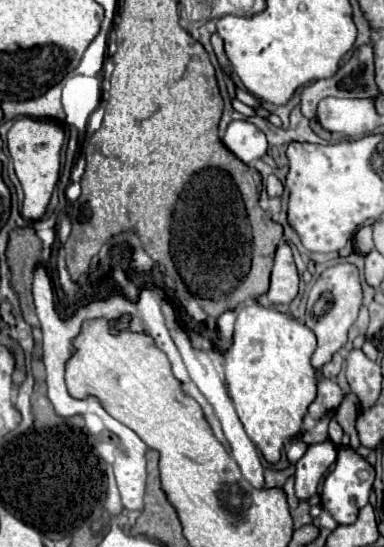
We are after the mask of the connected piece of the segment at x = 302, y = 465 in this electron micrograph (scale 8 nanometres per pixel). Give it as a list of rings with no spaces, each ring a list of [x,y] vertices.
[[[332,441],[310,445],[306,455],[296,463],[296,497],[308,501],[316,491],[322,475],[336,461],[336,449]]]

